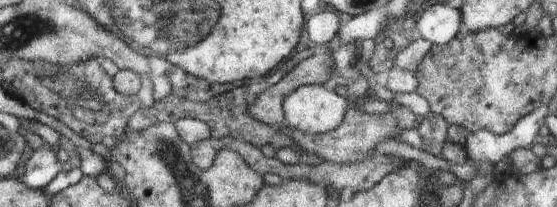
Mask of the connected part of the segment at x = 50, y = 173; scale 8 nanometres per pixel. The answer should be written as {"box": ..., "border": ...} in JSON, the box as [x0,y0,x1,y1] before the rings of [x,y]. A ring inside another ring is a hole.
{"box":[19,145,65,190],"border":[[[43,145],[26,159],[25,172],[19,179],[26,186],[41,190],[60,175],[65,164],[57,158],[57,149]]]}

